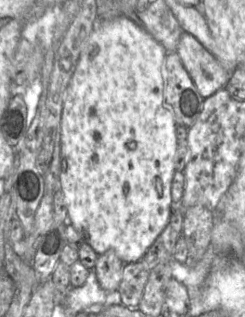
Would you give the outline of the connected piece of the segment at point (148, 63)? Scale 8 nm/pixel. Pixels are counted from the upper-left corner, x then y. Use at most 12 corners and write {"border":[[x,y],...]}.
{"border":[[99,19],[64,95],[58,190],[98,256],[167,226],[167,51]]}

